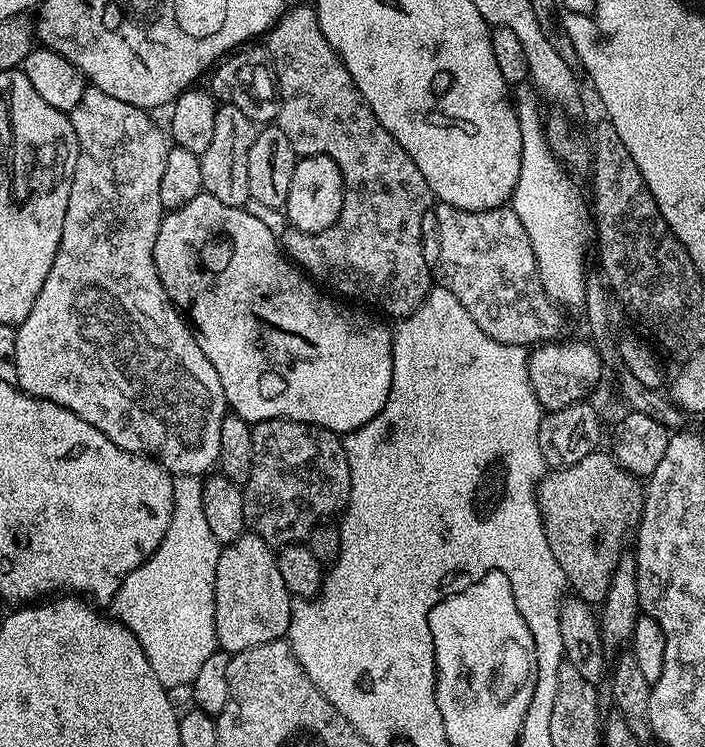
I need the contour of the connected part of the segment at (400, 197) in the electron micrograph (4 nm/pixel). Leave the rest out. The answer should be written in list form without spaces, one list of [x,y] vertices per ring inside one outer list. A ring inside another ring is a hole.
[[[308,3],[291,8],[272,25],[266,36],[268,56],[276,69],[276,84],[280,88],[278,126],[286,138],[290,138],[290,146],[297,157],[325,156],[336,163],[344,179],[346,199],[334,226],[325,232],[293,235],[293,240],[283,241],[283,251],[301,272],[329,293],[349,301],[365,300],[388,316],[406,317],[422,306],[434,287],[434,272],[428,269],[423,240],[424,215],[427,212],[429,215],[434,204],[432,191],[426,178],[422,178],[422,170],[414,166],[414,158],[402,150],[360,97],[339,54],[326,42],[326,34],[322,34],[322,26],[318,26],[315,7]]]

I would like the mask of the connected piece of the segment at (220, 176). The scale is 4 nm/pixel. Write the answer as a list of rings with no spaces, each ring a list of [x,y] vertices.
[[[220,104],[214,118],[214,138],[210,141],[210,150],[200,157],[202,166],[202,186],[218,202],[226,206],[244,208],[250,199],[250,182],[248,181],[248,163],[250,162],[250,146],[254,146],[258,128],[238,106]]]

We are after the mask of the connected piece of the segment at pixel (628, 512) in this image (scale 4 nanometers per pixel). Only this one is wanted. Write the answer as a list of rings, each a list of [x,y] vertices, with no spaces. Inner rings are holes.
[[[604,450],[591,452],[586,458],[582,458],[582,462],[569,468],[549,471],[544,479],[539,481],[538,499],[544,522],[544,536],[550,542],[550,550],[554,550],[554,558],[558,558],[558,566],[562,566],[567,587],[571,591],[573,588],[576,591],[573,593],[579,599],[593,606],[603,605],[610,590],[614,570],[625,555],[624,539],[627,538],[628,531],[630,536],[633,530],[639,529],[645,497],[645,485],[637,477],[631,476]]]

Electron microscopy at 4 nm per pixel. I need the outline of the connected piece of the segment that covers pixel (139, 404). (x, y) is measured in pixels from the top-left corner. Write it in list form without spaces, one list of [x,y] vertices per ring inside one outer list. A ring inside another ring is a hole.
[[[91,86],[85,87],[82,102],[78,102],[78,106],[74,106],[74,110],[70,113],[72,129],[80,147],[78,166],[74,170],[74,182],[70,186],[70,202],[66,202],[66,222],[62,222],[62,238],[58,254],[54,258],[54,266],[50,266],[50,274],[46,274],[46,282],[34,302],[34,310],[30,310],[27,318],[16,328],[15,383],[21,392],[26,392],[29,396],[34,396],[38,400],[49,400],[78,414],[78,418],[102,430],[102,434],[106,434],[106,438],[110,438],[114,446],[122,446],[122,450],[138,452],[141,456],[151,456],[176,476],[203,477],[219,465],[222,422],[225,416],[229,415],[230,409],[224,397],[222,382],[218,382],[218,370],[214,370],[210,358],[202,354],[202,346],[198,346],[195,332],[192,331],[180,309],[166,294],[158,278],[158,270],[154,266],[152,251],[166,211],[158,198],[158,189],[162,183],[162,170],[166,166],[170,140],[162,128],[160,133],[159,126],[148,116],[151,115],[145,109],[130,102],[118,102],[118,98],[110,98],[110,94]]]

